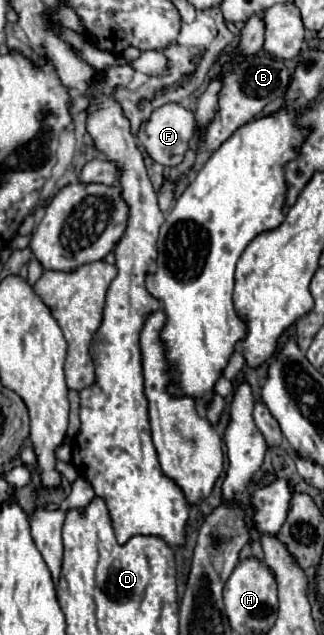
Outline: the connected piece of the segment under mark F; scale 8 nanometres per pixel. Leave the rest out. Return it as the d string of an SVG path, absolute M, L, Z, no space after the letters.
M181 105L159 107L139 129L139 141L155 163L175 167L183 161L185 151L195 135L195 117Z

